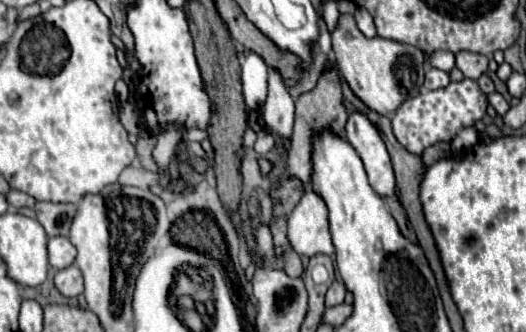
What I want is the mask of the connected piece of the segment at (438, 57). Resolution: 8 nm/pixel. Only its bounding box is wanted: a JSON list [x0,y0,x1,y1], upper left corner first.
[425,51,455,71]

